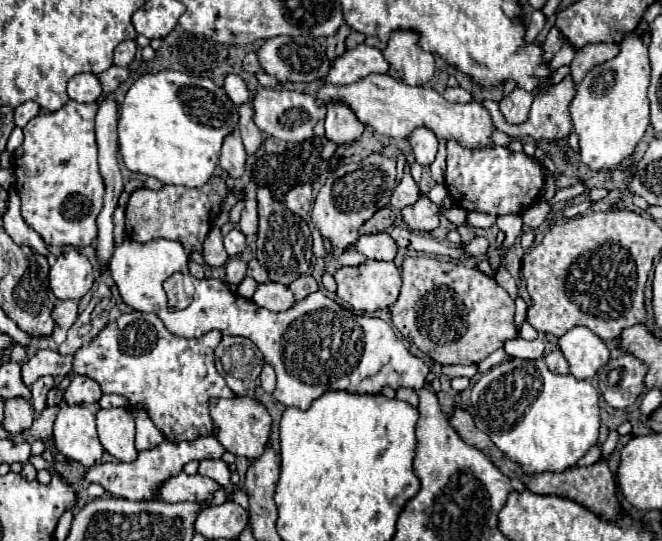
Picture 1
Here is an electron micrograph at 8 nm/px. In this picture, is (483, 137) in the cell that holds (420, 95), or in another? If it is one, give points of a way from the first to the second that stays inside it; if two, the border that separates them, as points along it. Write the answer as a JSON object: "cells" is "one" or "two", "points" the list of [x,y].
{"cells":"one","points":[[424,106],[443,113]]}

